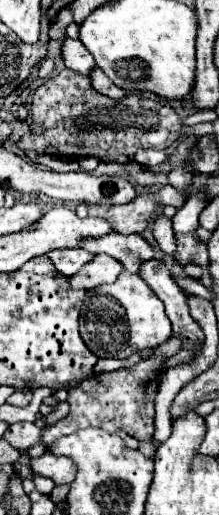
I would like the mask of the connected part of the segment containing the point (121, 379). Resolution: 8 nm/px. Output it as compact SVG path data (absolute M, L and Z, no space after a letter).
M170 338L162 346L158 346L156 356L142 360L134 368L116 370L108 374L94 374L92 378L82 380L76 388L68 390L68 404L70 404L68 416L52 426L42 428L42 444L50 448L58 438L68 436L82 428L102 428L110 434L124 430L136 440L152 440L154 436L154 398L158 392L158 378L162 374L160 370L162 370L164 360L176 354L180 348L182 348L180 340Z

